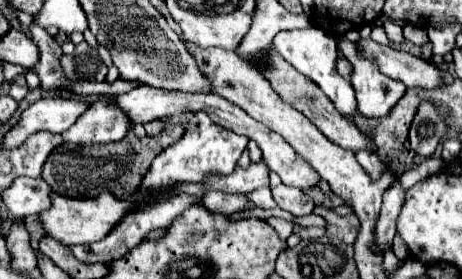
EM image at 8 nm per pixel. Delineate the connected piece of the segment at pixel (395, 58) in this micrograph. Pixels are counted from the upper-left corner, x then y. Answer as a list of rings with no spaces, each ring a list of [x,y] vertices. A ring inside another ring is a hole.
[[[371,39],[359,41],[361,55],[377,59],[381,71],[391,79],[405,83],[407,87],[421,87],[421,89],[437,89],[445,81],[441,77],[441,69],[421,57],[413,57],[403,53],[391,45],[377,45]]]

